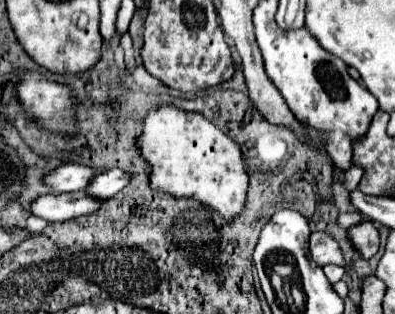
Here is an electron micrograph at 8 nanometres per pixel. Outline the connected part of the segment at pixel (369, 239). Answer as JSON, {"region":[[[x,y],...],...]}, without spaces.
{"region":[[[363,221],[355,227],[351,227],[347,233],[349,233],[349,239],[353,241],[353,245],[357,247],[357,251],[365,259],[371,259],[379,251],[379,231],[375,229],[375,225],[371,221]]]}

